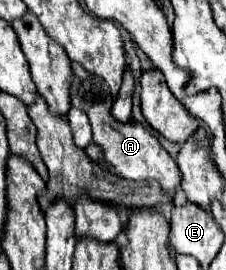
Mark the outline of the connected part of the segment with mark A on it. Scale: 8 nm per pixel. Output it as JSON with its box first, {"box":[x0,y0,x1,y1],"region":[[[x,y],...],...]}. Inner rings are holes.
{"box":[72,64,182,196],"region":[[[72,64],[74,70],[74,80],[72,80],[72,106],[80,108],[88,114],[90,126],[94,132],[94,142],[104,150],[108,166],[114,168],[114,172],[124,178],[124,180],[156,180],[162,190],[168,196],[174,196],[182,184],[182,174],[176,166],[176,162],[170,158],[170,154],[162,148],[162,144],[152,136],[148,130],[144,130],[142,124],[138,122],[128,122],[120,124],[112,118],[110,108],[112,108],[112,96],[104,80],[98,76],[92,76],[78,64]]]}

